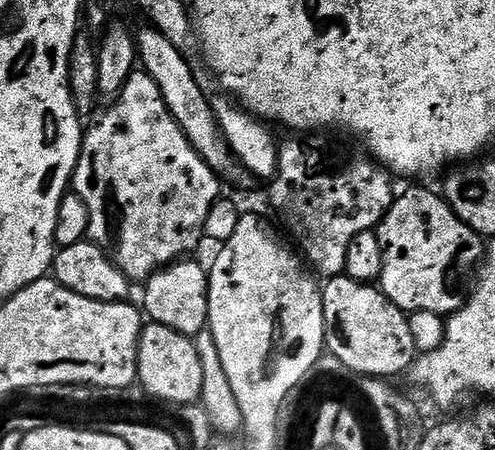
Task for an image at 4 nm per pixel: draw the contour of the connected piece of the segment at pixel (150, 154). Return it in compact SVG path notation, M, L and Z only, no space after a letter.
M133 71L111 103L112 107L99 112L100 120L84 132L70 187L75 195L82 197L86 213L90 213L88 239L114 253L116 267L129 281L147 281L168 264L191 256L188 254L205 242L206 216L210 205L221 198L222 180L202 161L194 145L190 145L186 133L182 133L167 108L158 83L147 71Z

